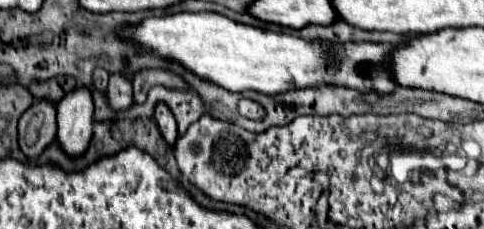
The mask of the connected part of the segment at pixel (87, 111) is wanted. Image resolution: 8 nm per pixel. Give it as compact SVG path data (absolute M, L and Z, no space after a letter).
M75 87L57 103L57 139L69 155L81 155L93 133L93 97L87 87Z

